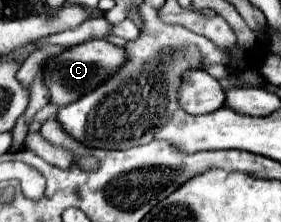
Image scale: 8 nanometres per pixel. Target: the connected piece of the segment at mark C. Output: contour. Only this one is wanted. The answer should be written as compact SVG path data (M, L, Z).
M85 41L81 45L73 45L65 49L63 53L47 59L41 67L43 83L49 89L49 103L57 107L65 107L85 95L87 91L93 91L99 83L105 83L111 75L119 71L119 67L127 63L127 51L123 47L117 47L109 41Z

